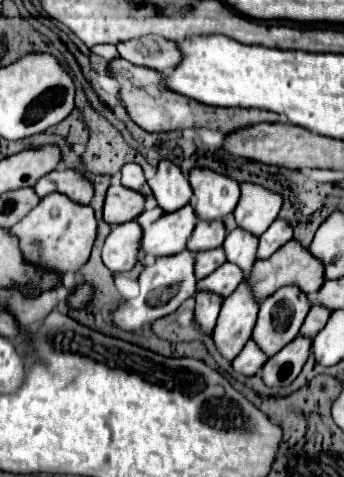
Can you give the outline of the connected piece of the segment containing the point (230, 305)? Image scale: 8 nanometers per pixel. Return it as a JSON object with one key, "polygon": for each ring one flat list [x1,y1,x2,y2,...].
{"polygon":[[240,285,230,297,224,299,218,323,214,327,212,339,218,353,232,361,248,343,258,315,258,303,252,301,248,285]]}

